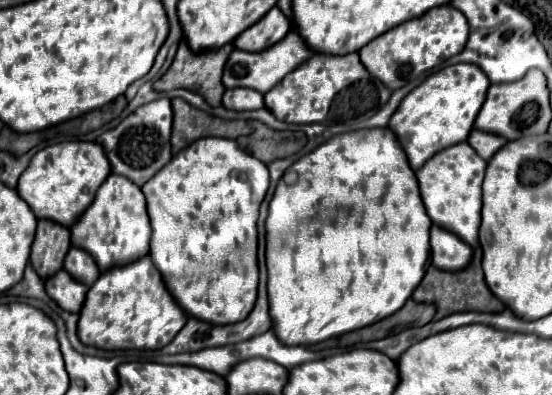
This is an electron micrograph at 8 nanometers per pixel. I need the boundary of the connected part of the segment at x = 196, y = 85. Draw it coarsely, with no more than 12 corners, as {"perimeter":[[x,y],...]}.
{"perimeter":[[182,40],[154,90],[186,88],[222,104],[234,44],[192,52]]}

